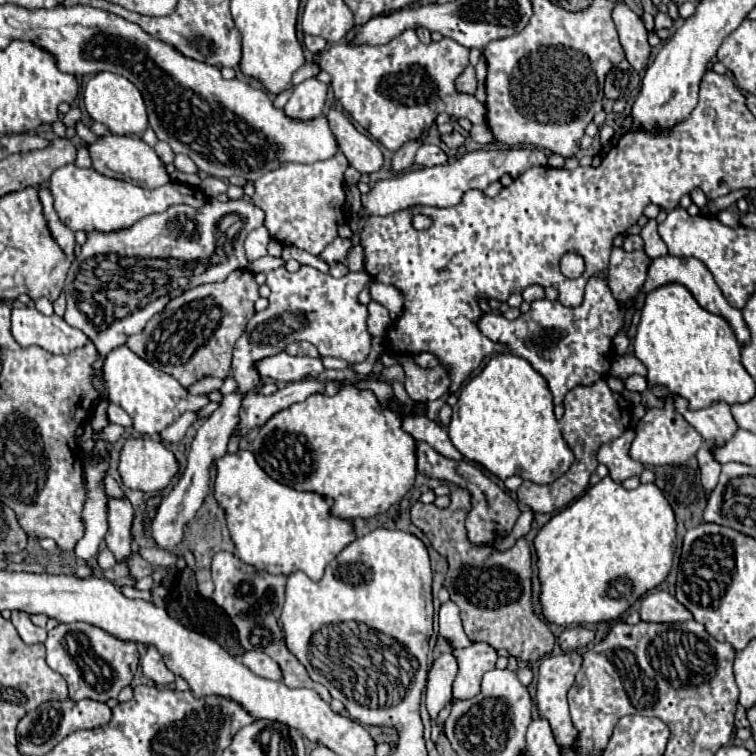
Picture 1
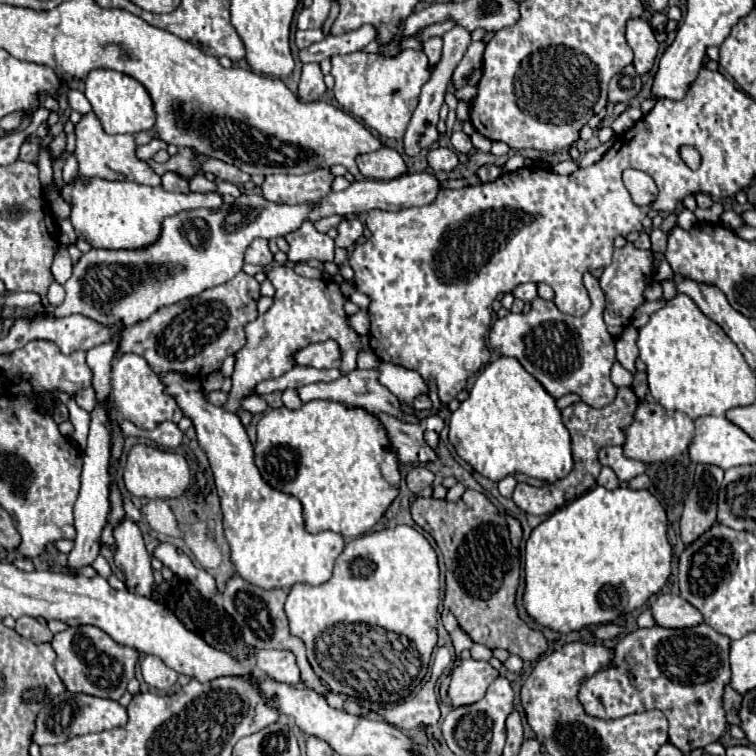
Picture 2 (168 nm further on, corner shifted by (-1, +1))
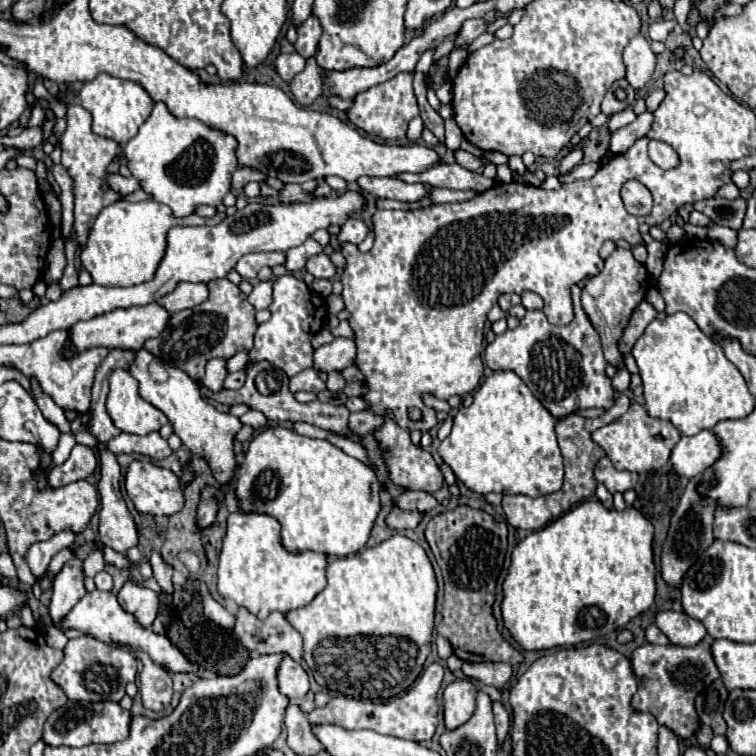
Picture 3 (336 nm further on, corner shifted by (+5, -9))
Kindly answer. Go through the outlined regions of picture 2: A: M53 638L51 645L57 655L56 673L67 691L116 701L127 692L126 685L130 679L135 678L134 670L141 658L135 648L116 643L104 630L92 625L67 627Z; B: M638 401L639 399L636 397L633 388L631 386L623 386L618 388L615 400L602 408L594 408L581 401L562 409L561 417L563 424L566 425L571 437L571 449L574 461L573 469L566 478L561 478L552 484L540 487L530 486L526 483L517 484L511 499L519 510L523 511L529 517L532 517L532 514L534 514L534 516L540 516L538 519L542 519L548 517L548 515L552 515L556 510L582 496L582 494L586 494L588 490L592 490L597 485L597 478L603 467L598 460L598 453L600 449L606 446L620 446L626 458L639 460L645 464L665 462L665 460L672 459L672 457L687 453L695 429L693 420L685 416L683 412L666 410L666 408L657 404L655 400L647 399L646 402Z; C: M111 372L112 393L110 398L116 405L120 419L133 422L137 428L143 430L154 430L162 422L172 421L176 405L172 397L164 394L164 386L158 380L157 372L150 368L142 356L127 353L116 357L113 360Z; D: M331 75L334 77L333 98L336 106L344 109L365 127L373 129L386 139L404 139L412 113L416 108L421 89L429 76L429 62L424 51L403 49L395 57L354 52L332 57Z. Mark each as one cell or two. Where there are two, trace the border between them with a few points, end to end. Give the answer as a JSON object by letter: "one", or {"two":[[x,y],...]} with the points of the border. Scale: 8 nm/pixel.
{"A":"one","B":{"two":[[639,402],[635,407],[631,421],[622,431],[622,446]]},"C":"one","D":"one"}

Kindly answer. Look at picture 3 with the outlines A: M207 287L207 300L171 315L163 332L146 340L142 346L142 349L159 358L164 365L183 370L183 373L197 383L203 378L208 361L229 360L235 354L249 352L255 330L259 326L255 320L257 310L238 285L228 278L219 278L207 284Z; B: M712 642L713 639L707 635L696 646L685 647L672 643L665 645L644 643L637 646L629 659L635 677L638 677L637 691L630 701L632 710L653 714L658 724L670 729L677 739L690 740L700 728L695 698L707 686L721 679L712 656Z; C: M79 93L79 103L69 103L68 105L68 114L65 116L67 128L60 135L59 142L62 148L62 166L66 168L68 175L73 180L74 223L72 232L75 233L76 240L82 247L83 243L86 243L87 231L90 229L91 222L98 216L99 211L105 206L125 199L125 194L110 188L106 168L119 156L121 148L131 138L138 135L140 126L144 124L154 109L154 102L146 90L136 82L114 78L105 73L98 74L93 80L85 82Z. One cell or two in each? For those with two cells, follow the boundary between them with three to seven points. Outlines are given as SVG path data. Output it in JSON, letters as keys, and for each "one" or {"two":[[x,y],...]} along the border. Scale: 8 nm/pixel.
{"A":"one","B":"one","C":{"two":[[78,103],[90,114],[90,128],[99,135],[113,139],[120,149]]}}

